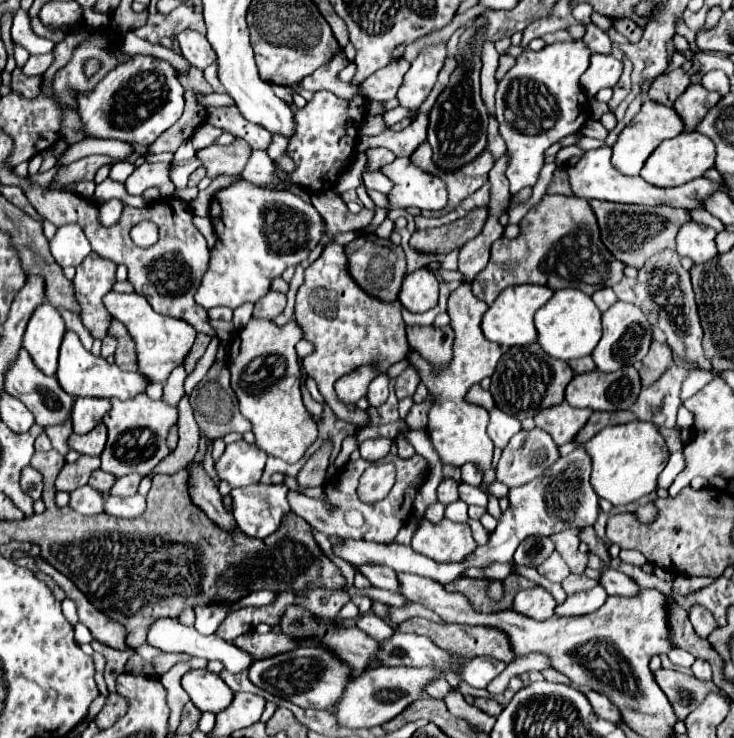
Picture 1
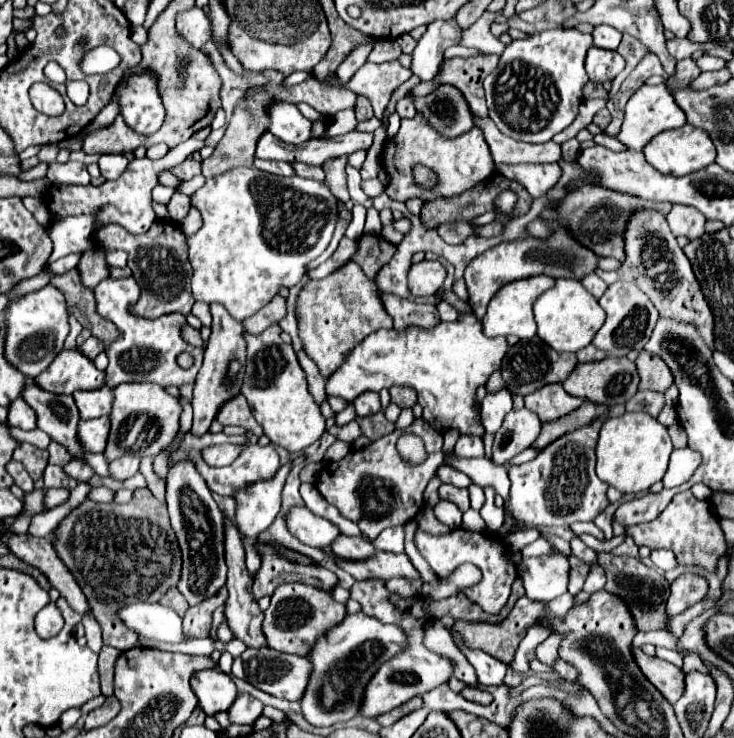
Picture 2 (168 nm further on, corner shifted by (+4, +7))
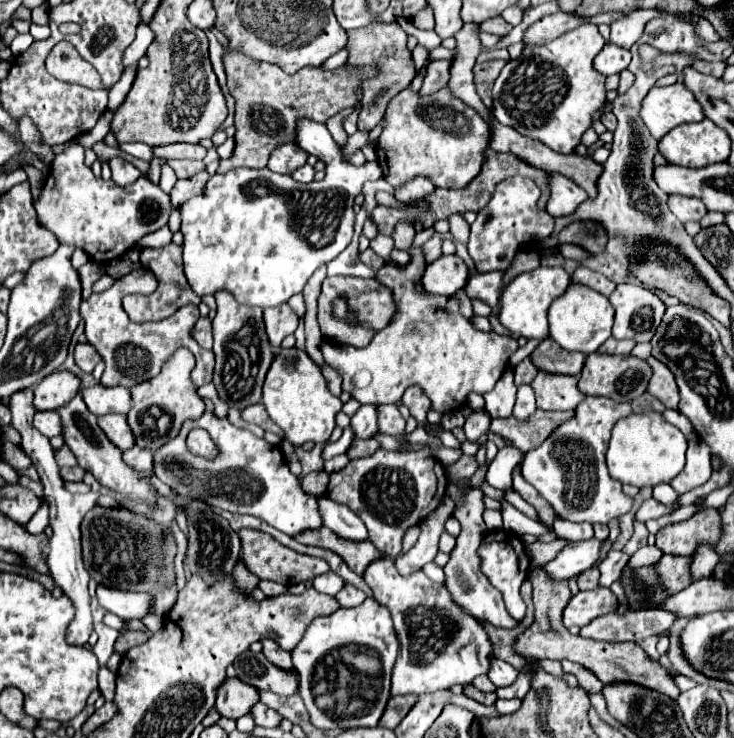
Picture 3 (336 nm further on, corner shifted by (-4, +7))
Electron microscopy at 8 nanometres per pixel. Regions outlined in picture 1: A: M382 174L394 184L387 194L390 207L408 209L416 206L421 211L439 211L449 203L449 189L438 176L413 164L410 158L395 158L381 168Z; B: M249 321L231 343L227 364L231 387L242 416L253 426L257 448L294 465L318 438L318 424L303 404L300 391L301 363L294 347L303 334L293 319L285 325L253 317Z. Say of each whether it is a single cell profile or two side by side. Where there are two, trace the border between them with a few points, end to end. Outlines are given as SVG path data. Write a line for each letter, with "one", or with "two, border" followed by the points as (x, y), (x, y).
A: one
B: one

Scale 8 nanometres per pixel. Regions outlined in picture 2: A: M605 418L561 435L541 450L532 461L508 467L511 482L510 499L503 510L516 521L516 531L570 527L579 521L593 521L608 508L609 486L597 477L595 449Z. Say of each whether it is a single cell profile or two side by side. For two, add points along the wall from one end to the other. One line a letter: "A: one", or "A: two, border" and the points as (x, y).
A: one

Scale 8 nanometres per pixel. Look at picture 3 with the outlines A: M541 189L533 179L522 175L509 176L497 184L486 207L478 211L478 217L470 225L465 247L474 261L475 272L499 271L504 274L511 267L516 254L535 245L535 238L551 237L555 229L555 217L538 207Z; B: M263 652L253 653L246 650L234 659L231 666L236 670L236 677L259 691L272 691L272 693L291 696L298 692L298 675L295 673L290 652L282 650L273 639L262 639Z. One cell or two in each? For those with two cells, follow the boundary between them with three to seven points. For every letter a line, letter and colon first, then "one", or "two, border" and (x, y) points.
A: one
B: two, border (263, 652), (276, 666), (283, 670), (293, 670)

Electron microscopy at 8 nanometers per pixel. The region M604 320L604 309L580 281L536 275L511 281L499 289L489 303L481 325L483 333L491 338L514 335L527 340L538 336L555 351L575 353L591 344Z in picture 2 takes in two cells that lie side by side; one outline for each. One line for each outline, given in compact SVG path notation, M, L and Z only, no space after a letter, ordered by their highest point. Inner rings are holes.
M536 275L535 277L526 277L511 281L499 289L492 297L486 314L481 320L483 333L488 337L507 337L516 336L520 340L532 339L537 336L537 324L533 315L533 303L542 295L542 293L550 290L554 286L555 280L548 275Z
M568 278L555 280L552 288L533 303L533 315L537 324L537 336L562 353L575 353L591 344L594 335L602 328L605 311L580 281Z

